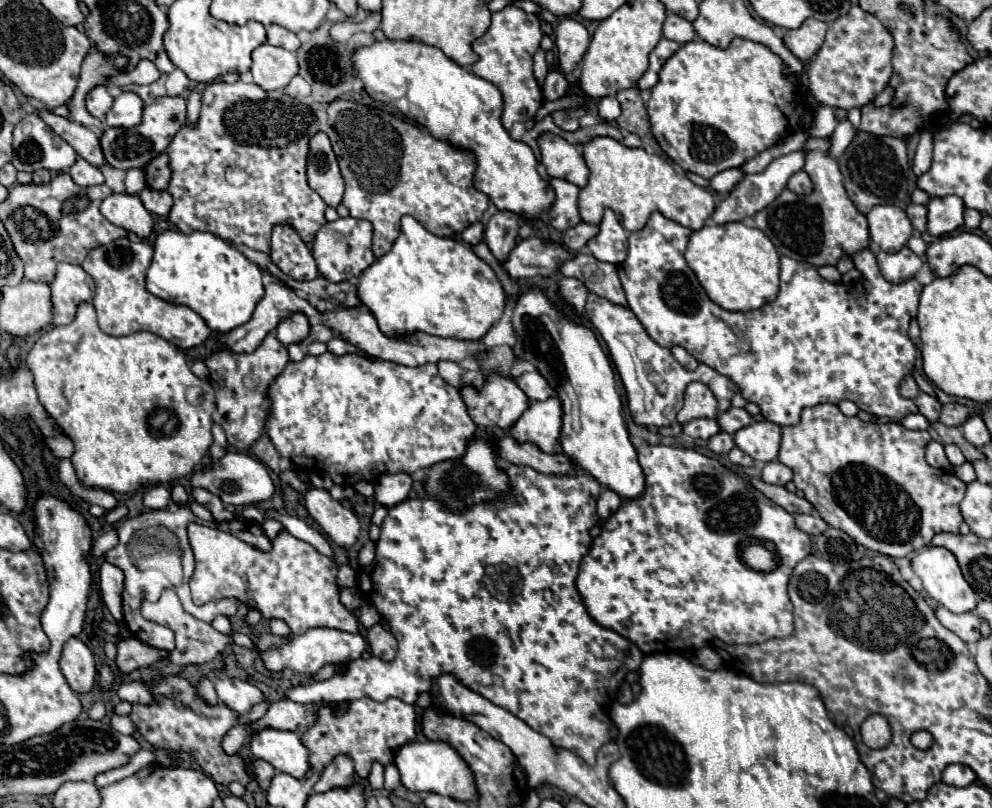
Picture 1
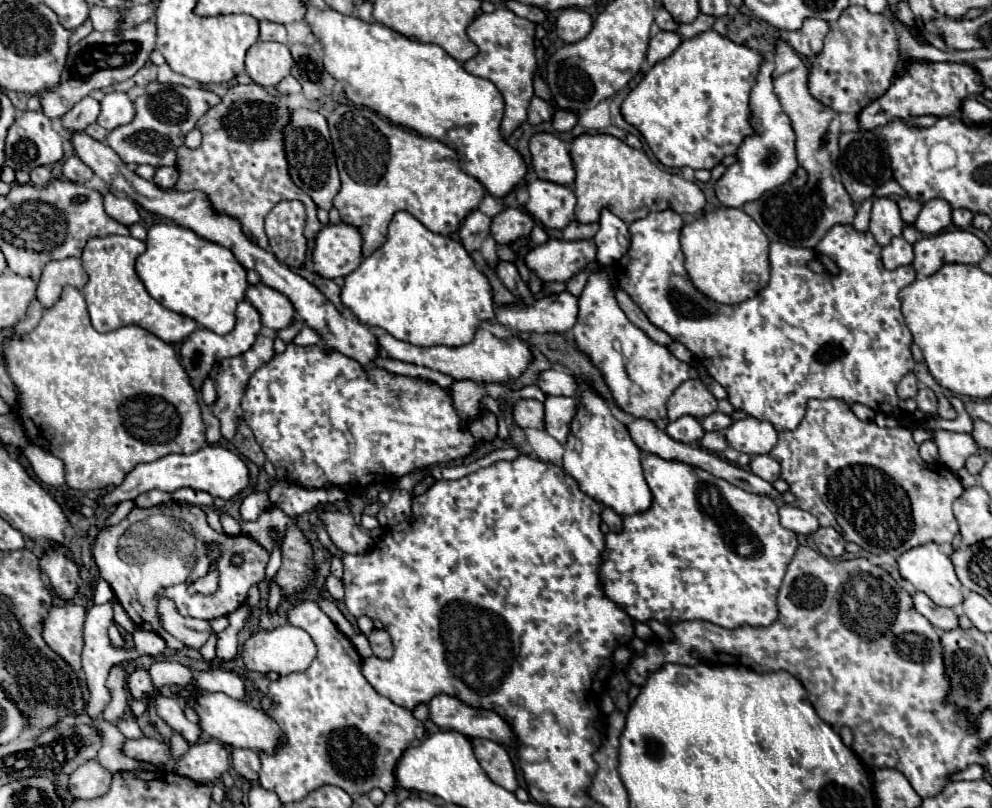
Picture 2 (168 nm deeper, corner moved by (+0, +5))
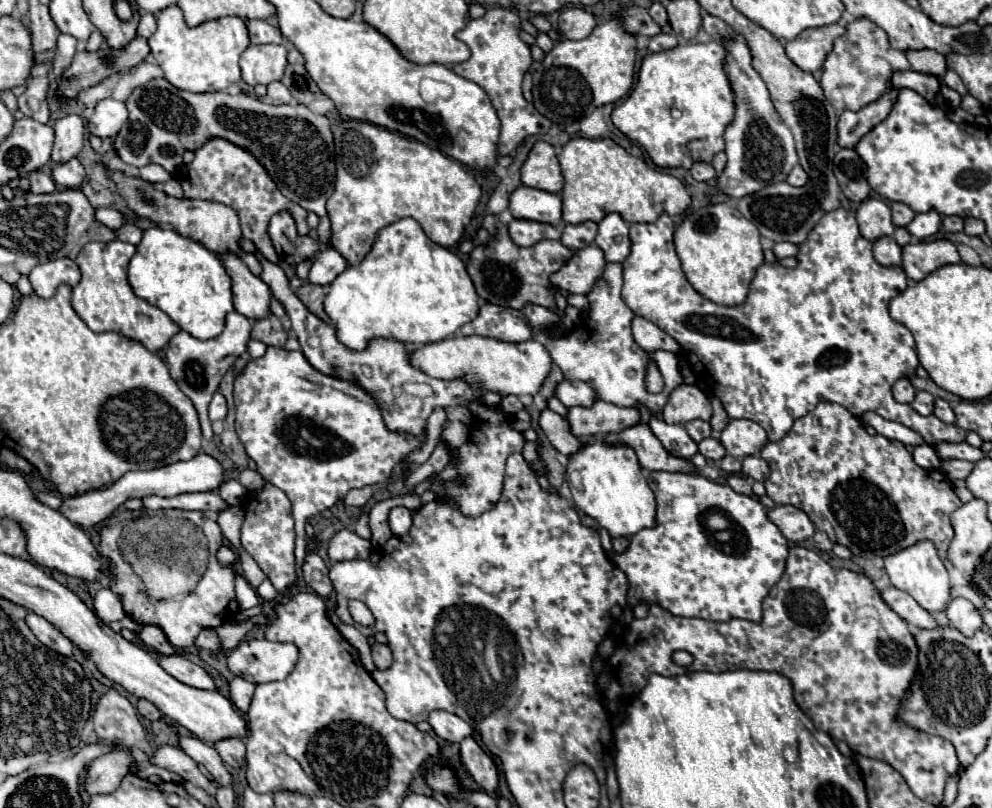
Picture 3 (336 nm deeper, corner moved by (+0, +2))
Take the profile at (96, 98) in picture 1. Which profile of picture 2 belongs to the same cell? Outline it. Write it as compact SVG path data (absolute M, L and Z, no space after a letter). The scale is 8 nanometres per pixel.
M86 96L68 114L62 116L62 126L66 132L84 130L88 124L96 122L98 114L100 114L100 102L92 96Z

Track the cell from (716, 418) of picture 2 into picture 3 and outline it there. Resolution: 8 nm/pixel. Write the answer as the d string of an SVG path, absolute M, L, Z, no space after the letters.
M700 419L684 423L684 429L686 429L686 433L692 437L692 441L696 441L696 443L700 443L700 439L706 439L706 437L710 437L710 435L712 435L710 423L700 421Z

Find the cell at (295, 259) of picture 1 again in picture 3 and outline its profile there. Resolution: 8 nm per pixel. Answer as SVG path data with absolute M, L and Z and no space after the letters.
M278 213L276 217L272 217L268 233L272 237L272 243L278 251L278 255L284 261L288 261L290 265L296 265L306 259L314 259L318 255L318 251L322 251L326 247L312 237L300 237L296 233L294 221L292 221L292 217L288 217L288 213Z

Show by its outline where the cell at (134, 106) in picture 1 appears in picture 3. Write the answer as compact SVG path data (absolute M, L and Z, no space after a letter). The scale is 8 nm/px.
M102 99L94 107L94 115L88 119L88 131L98 137L116 137L120 127L126 123L128 111L122 101Z

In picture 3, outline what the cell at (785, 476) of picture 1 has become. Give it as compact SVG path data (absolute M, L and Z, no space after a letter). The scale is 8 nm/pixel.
M750 455L742 461L742 473L756 481L764 481L768 477L768 463L762 457Z

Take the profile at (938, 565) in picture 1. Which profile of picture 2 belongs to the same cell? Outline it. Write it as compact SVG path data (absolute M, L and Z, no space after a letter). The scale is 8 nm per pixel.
M928 542L928 544L922 544L918 548L910 548L908 552L904 552L900 556L898 568L900 568L902 578L912 582L916 586L916 590L928 594L938 606L958 606L964 602L962 582L958 580L958 576L954 572L954 564L952 564L950 556L940 550L938 544Z

